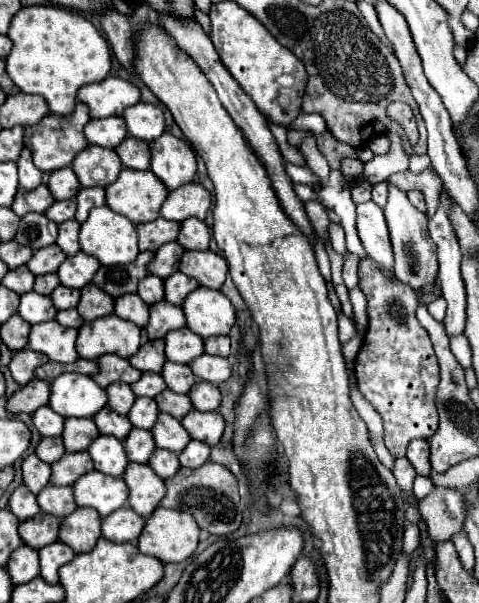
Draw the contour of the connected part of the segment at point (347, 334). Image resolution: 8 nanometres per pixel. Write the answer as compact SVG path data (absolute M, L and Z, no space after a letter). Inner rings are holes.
M343 313L337 315L337 321L339 321L339 341L341 341L341 343L347 343L349 339L353 339L353 335L355 335L355 327L353 327L351 319L345 317Z

